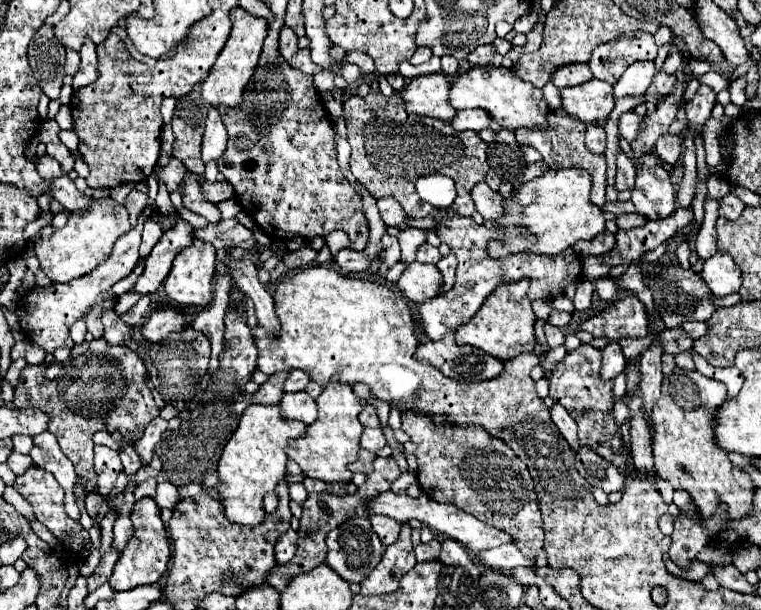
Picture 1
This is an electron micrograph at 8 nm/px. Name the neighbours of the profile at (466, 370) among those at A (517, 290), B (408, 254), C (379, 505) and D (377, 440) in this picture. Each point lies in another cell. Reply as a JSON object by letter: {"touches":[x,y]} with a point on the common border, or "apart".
{"A":{"touches":[479,349]},"B":"apart","C":"apart","D":"apart"}

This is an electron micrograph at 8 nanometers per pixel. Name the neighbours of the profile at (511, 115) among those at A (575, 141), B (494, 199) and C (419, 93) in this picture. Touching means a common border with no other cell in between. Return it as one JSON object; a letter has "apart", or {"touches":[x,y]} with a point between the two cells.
{"A":{"touches":[534,125]},"B":"apart","C":{"touches":[448,95]}}

